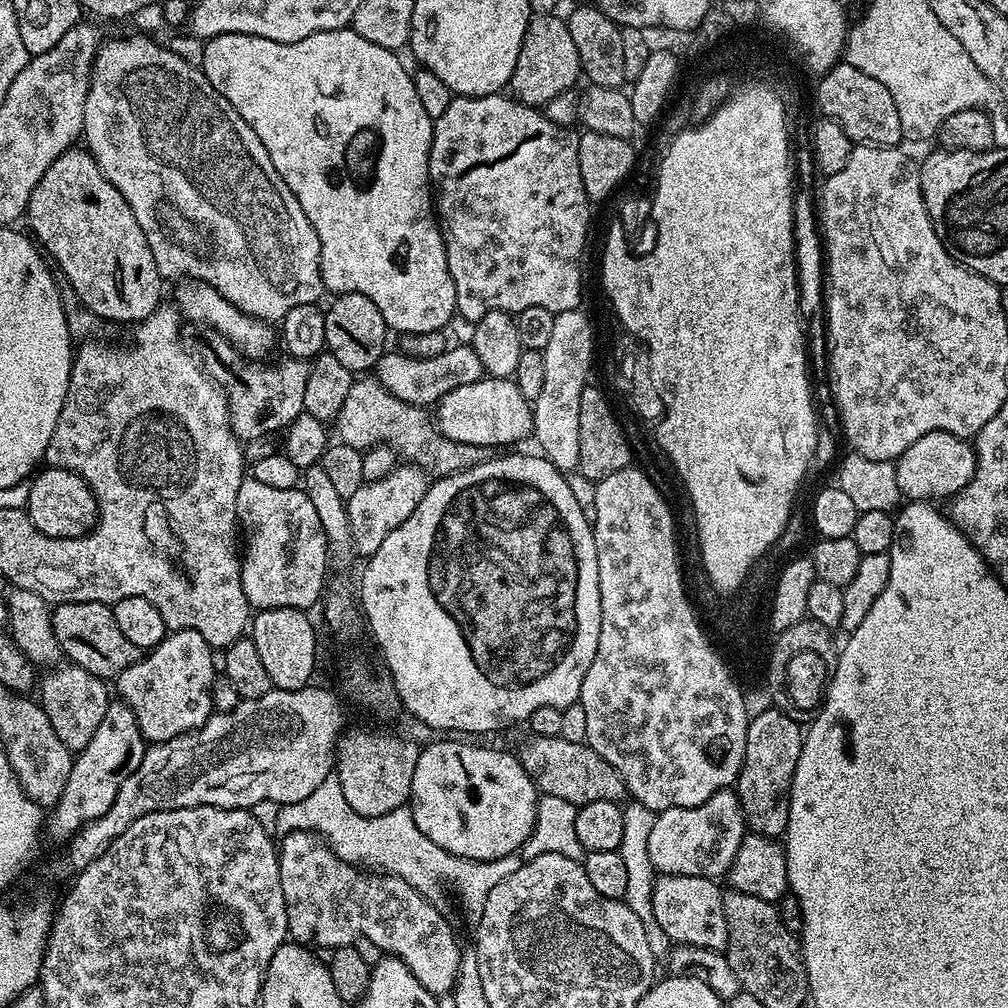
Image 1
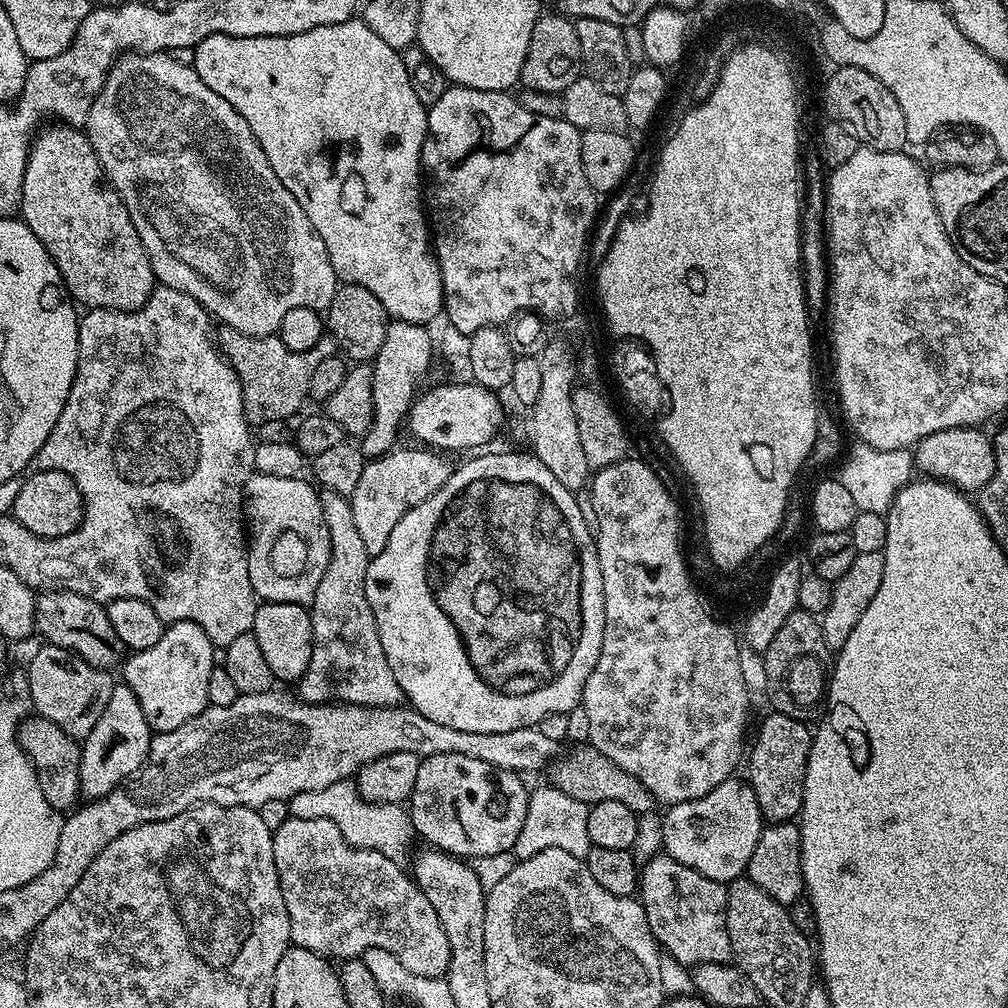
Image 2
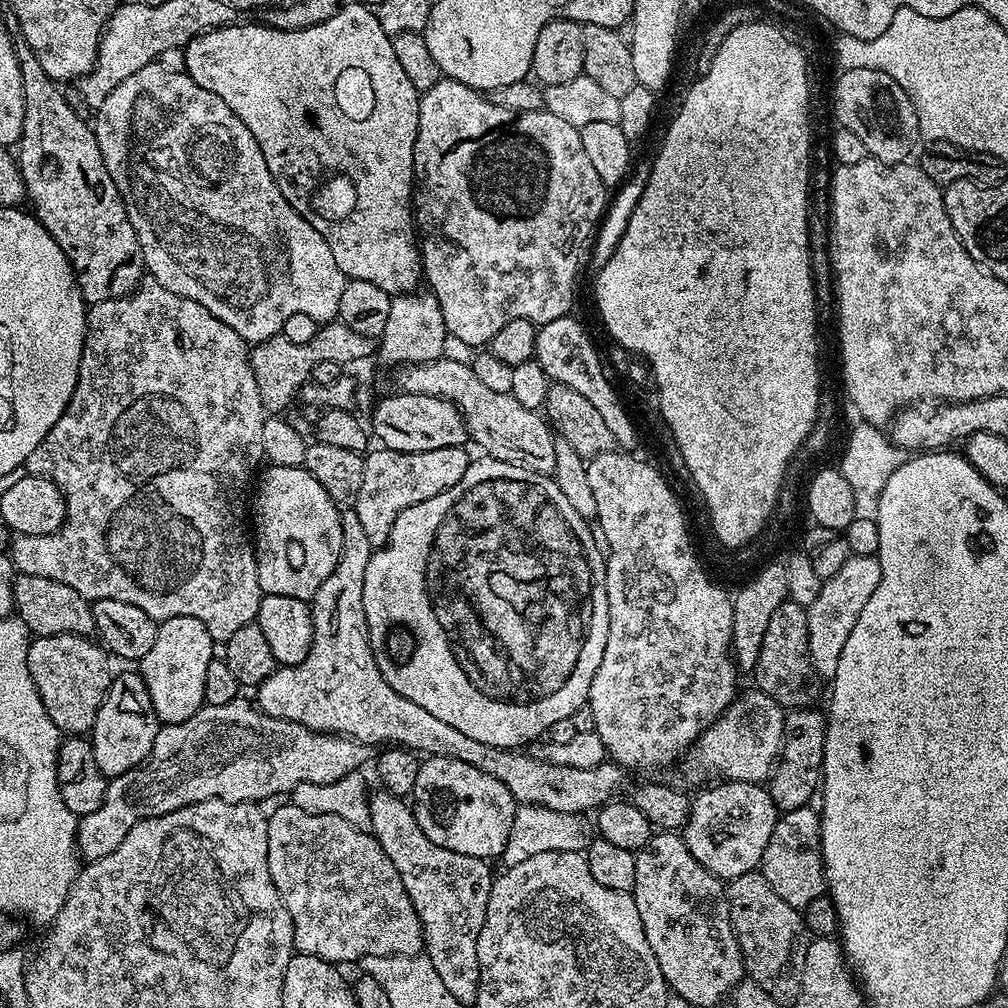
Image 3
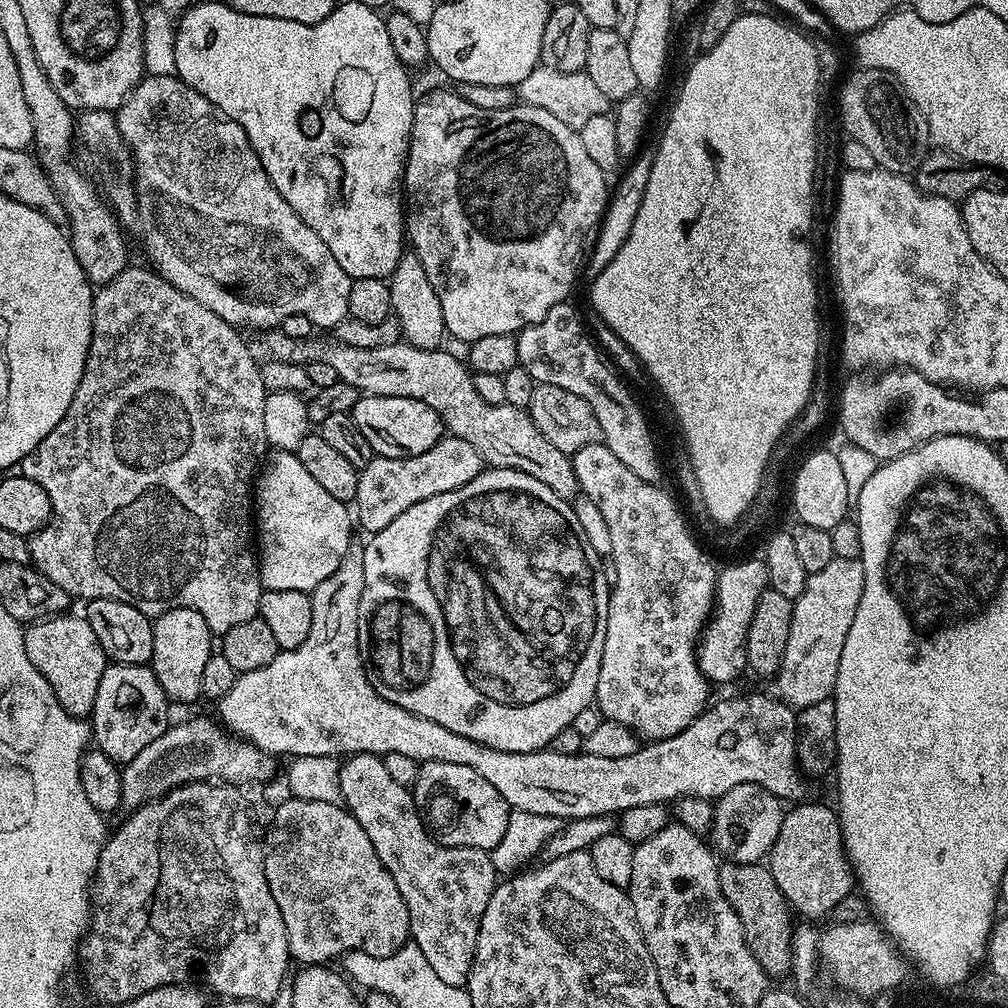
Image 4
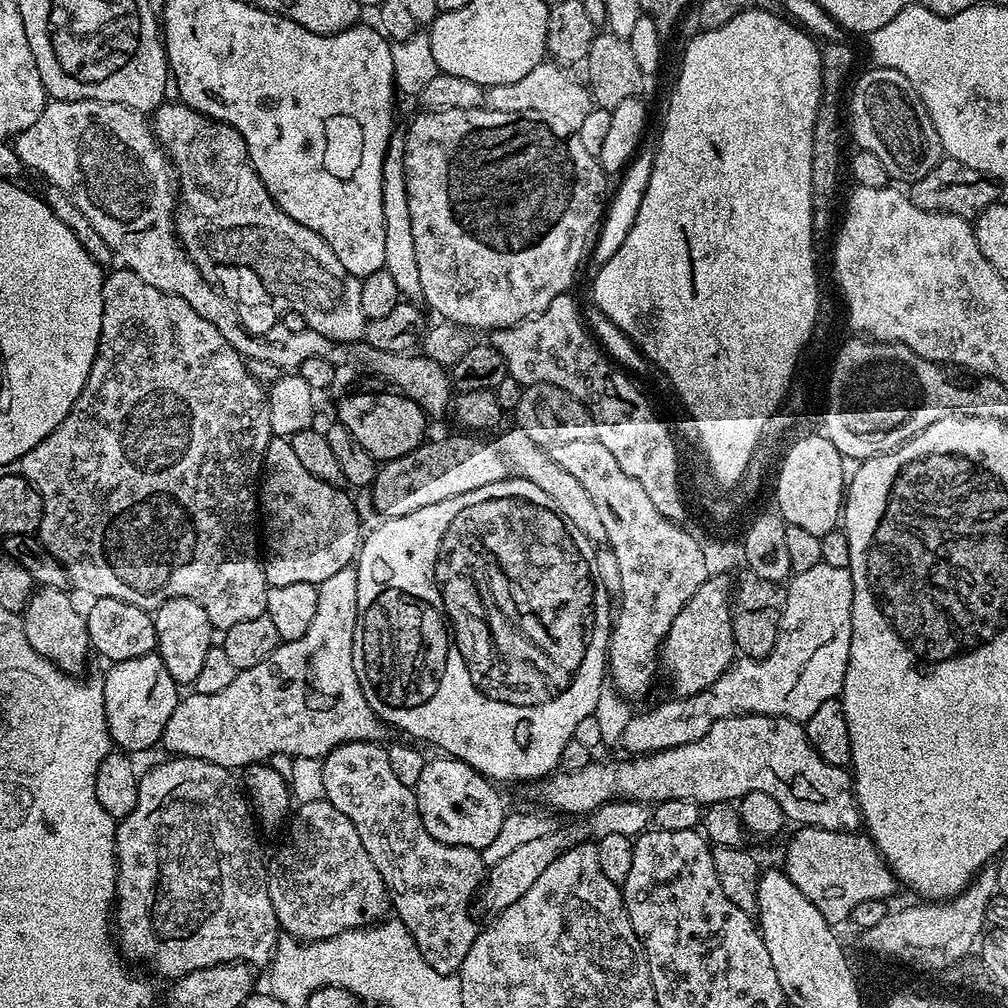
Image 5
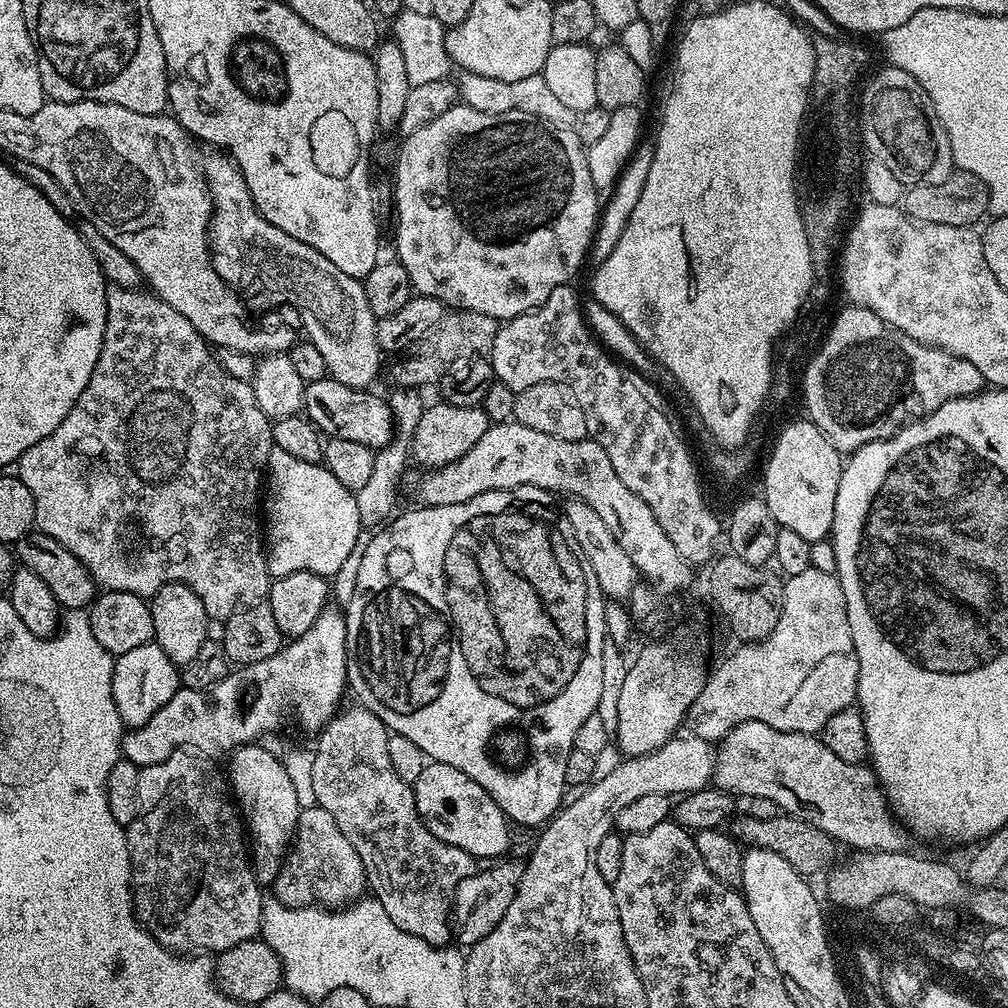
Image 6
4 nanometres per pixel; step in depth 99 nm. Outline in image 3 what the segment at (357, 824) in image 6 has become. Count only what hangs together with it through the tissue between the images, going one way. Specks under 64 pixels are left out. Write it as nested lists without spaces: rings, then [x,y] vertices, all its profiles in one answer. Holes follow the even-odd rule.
[[[373,791],[368,798],[368,809],[370,810],[370,818],[368,819],[370,831],[382,846],[382,850],[386,850],[386,858],[390,858],[390,862],[394,862],[394,870],[398,870],[398,874],[402,878],[402,886],[406,886],[406,894],[410,894],[410,902],[414,902],[414,910],[422,922],[422,930],[424,931],[424,952],[430,958],[430,962],[434,962],[434,970],[438,973],[438,978],[442,978],[446,990],[450,990],[450,994],[454,994],[454,998],[458,998],[458,1002],[462,1002],[465,1006],[475,1005],[476,995],[480,989],[478,934],[482,934],[482,922],[486,922],[486,906],[490,902],[490,890],[494,879],[494,871],[492,872],[491,868],[493,865],[487,860],[479,860],[470,854],[458,854],[454,850],[446,850],[446,846],[438,846],[438,842],[430,842],[430,838],[426,838],[426,834],[422,834],[422,826],[418,826],[416,815],[412,812],[409,801],[395,796],[392,792]]]

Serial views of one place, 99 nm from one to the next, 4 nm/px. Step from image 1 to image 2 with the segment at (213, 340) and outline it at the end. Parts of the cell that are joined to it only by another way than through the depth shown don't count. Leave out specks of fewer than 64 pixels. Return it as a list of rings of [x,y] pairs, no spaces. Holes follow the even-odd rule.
[[[233,328],[227,329],[228,344],[236,348],[234,367],[236,376],[242,386],[244,399],[244,416],[249,425],[272,424],[275,420],[288,420],[309,399],[310,378],[314,369],[323,360],[337,355],[335,340],[325,335],[318,346],[310,346],[310,350],[299,352],[282,346],[279,335],[247,336]]]

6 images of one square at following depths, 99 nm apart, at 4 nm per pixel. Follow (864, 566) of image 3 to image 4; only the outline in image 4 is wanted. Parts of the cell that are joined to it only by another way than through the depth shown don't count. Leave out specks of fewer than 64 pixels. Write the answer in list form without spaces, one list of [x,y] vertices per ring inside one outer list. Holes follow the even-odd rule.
[[[835,556],[825,568],[809,575],[802,594],[792,606],[786,654],[774,677],[775,699],[799,710],[827,700],[835,693],[842,646],[846,646],[846,634],[850,634],[850,626],[854,626],[854,614],[858,614],[858,602],[862,602],[865,586],[866,574],[859,559]]]

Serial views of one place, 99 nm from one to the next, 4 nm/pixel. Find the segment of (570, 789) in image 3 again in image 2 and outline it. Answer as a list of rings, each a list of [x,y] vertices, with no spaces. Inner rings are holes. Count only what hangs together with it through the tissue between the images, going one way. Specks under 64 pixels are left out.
[[[323,490],[320,492],[320,501],[322,518],[326,518],[326,530],[330,530],[330,562],[326,566],[322,582],[318,582],[318,590],[310,605],[312,657],[310,666],[306,666],[306,674],[298,681],[299,699],[308,704],[335,702],[361,704],[363,708],[399,708],[404,700],[404,691],[398,686],[398,678],[394,678],[394,670],[390,670],[390,662],[386,662],[382,638],[378,638],[378,626],[374,622],[370,602],[366,602],[364,583],[370,557],[354,523],[351,499],[342,494],[334,494],[334,490]]]

